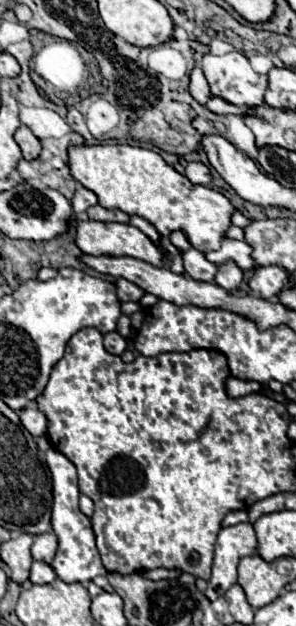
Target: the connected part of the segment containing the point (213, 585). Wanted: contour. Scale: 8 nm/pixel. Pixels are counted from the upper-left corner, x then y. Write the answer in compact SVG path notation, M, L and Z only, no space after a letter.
M249 522L221 528L219 538L215 542L215 558L211 580L207 582L205 596L209 600L217 600L237 582L237 564L243 556L255 554L257 536Z

